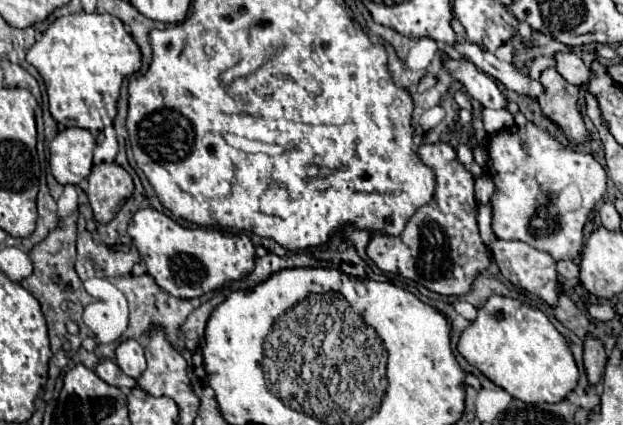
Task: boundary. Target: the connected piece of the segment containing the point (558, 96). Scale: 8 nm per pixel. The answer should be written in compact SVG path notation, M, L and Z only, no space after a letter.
M546 69L540 77L540 83L546 87L546 95L538 99L542 113L560 125L568 137L578 143L588 141L588 131L584 127L582 115L578 111L578 87L568 83L556 69Z

